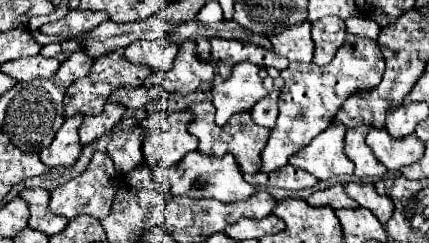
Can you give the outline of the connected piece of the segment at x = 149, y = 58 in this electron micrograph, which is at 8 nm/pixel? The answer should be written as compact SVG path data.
M137 41L125 47L125 57L129 63L147 65L153 71L169 71L173 67L177 45L165 45L159 41Z

